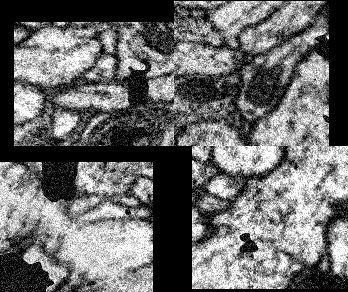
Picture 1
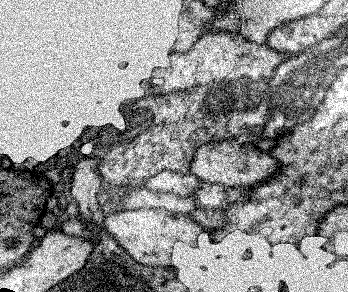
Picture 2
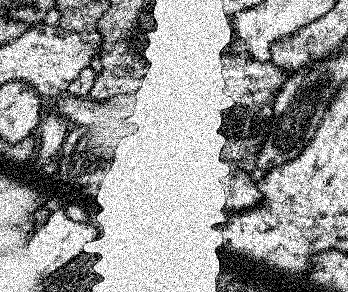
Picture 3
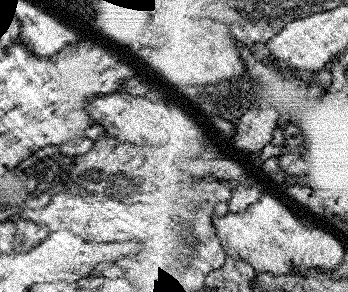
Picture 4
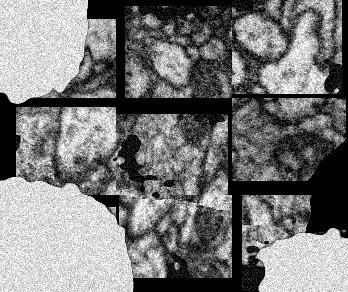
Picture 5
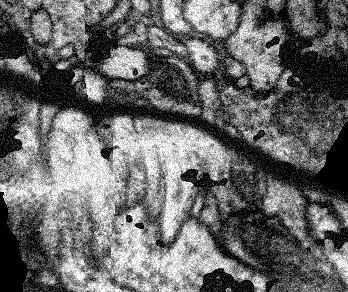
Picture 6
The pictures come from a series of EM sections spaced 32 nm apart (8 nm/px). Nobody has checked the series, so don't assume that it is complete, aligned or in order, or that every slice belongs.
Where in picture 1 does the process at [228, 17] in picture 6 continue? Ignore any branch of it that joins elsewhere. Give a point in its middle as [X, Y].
[18, 102]

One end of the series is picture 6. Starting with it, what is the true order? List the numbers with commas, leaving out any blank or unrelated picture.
6, 5, 4, 2, 3, 1

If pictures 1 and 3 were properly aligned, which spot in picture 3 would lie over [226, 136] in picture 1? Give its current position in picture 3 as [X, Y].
[234, 174]

